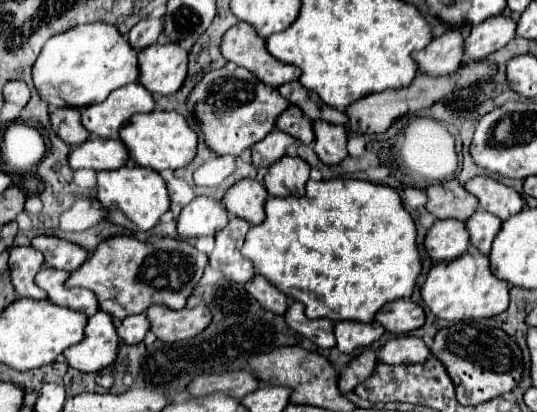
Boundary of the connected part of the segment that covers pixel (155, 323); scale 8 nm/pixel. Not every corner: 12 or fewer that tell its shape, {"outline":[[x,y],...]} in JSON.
{"outline":[[205,305],[173,311],[147,309],[151,331],[163,343],[199,335],[211,323]]}

